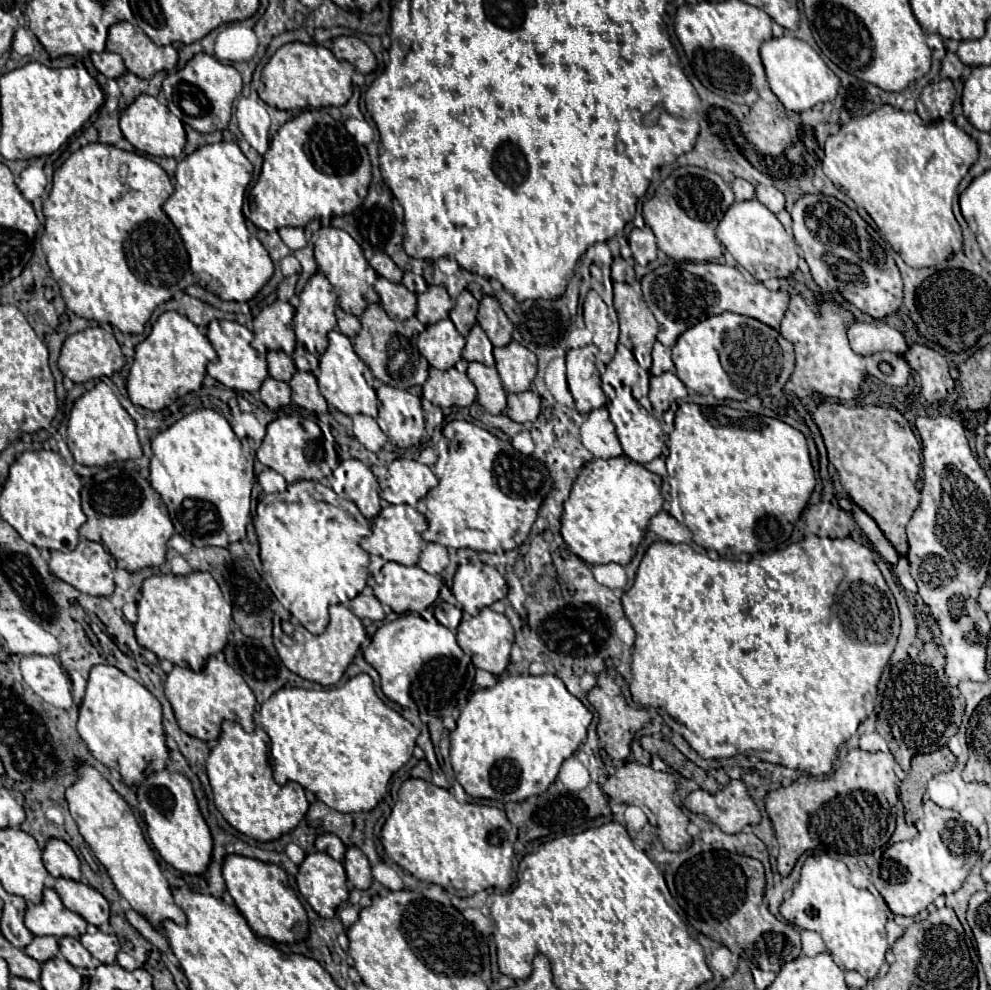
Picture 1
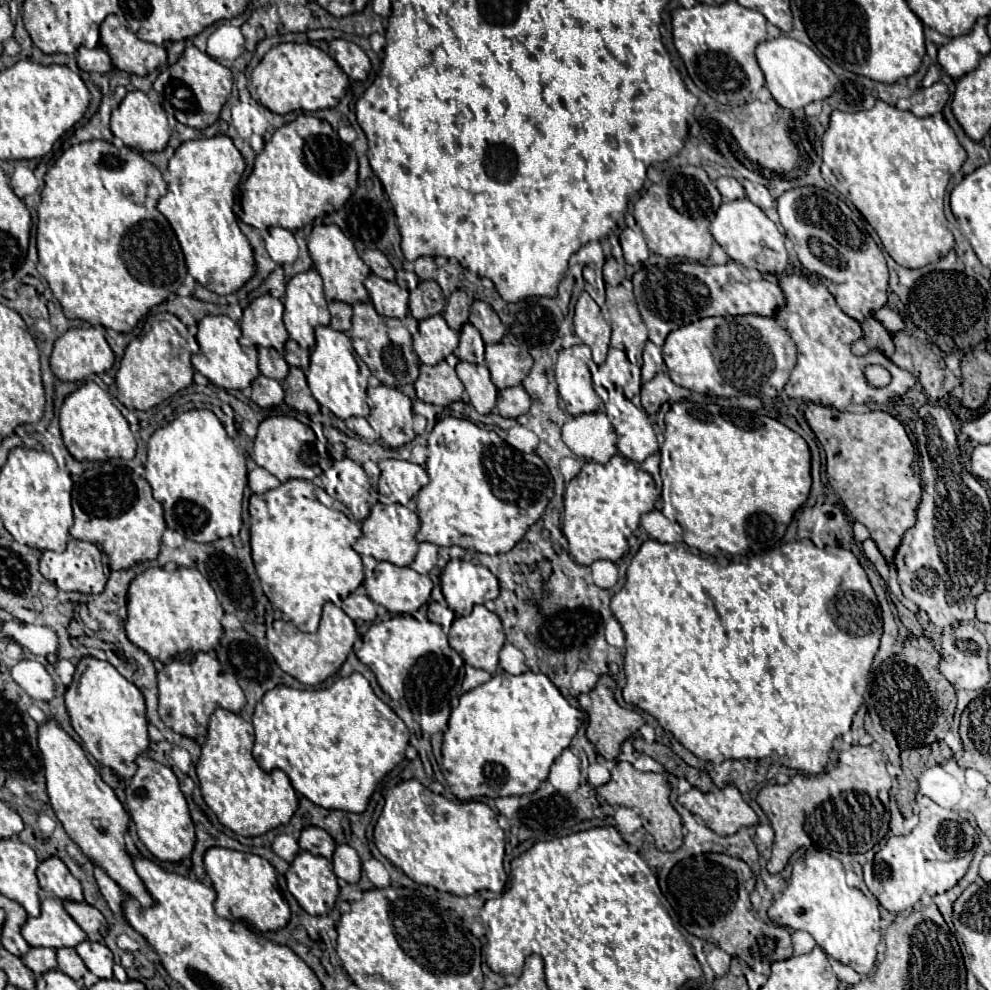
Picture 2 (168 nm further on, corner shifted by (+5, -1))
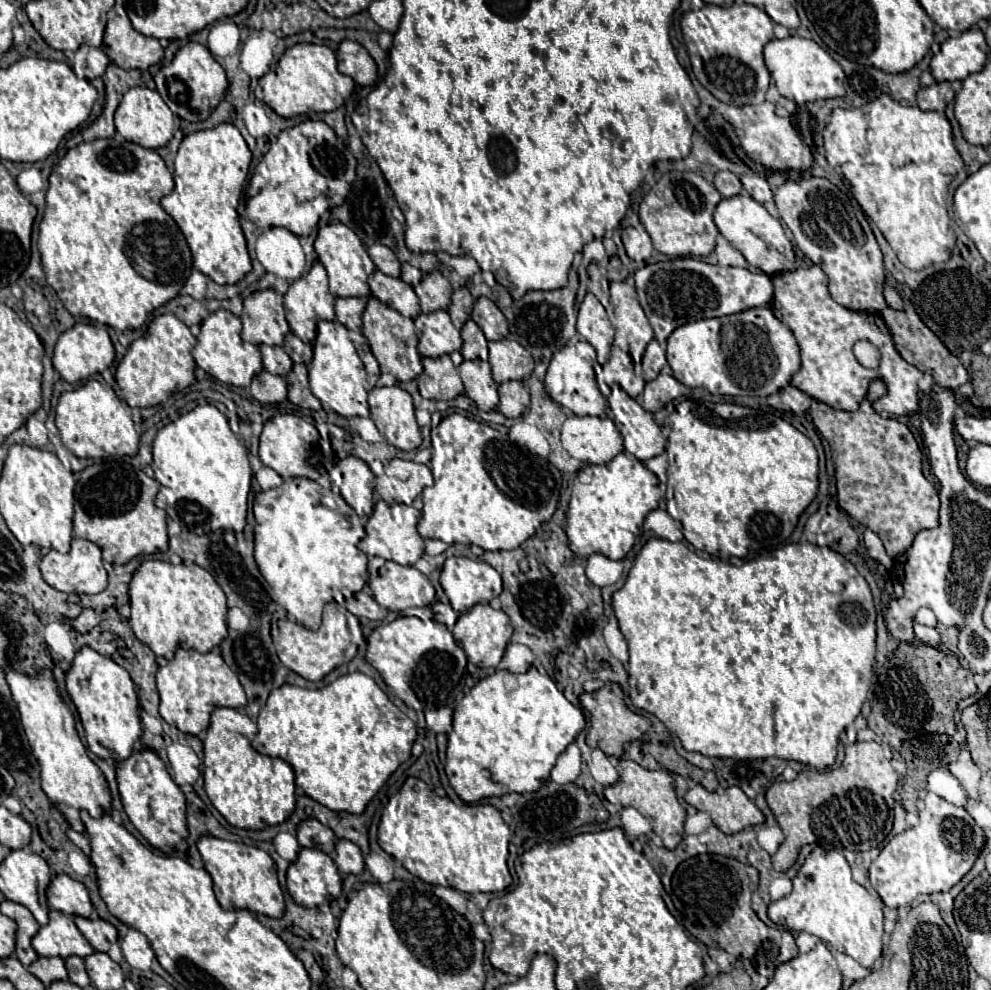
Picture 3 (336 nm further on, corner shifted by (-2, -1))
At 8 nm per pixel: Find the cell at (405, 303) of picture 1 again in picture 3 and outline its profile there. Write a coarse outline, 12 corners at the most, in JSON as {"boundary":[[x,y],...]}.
{"boundary":[[374,270],[372,296],[406,318],[420,314],[414,288]]}

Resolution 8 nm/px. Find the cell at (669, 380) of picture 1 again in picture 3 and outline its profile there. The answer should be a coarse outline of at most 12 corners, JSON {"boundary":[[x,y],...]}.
{"boundary":[[672,374],[646,384],[642,408],[658,412],[688,397],[690,389]]}

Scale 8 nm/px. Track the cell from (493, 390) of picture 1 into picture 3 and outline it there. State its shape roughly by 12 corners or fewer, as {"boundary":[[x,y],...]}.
{"boundary":[[464,360],[458,366],[466,396],[480,410],[498,406],[490,364]]}

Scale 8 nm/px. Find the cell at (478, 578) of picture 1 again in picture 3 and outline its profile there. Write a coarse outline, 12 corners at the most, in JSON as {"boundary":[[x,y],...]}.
{"boundary":[[452,556],[440,584],[460,614],[502,592],[484,560]]}

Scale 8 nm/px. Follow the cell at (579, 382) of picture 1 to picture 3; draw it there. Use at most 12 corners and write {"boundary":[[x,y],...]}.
{"boundary":[[572,344],[554,354],[546,392],[576,416],[606,416],[594,368]]}

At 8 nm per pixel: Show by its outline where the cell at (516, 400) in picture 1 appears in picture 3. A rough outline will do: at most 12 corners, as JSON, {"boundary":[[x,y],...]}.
{"boundary":[[524,382],[498,386],[500,412],[506,418],[520,418],[530,406]]}

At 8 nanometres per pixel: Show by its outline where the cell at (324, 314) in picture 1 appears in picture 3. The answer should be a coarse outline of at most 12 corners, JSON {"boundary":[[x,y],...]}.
{"boundary":[[320,262],[284,294],[286,320],[304,342],[334,320],[334,296]]}

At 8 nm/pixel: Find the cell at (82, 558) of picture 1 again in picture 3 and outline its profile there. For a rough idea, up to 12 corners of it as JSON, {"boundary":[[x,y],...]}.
{"boundary":[[74,538],[66,554],[50,550],[40,572],[66,594],[108,586],[94,542]]}

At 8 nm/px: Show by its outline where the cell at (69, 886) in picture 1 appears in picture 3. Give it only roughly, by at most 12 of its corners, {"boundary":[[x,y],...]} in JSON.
{"boundary":[[74,918],[78,930],[98,952],[118,940],[102,918]]}

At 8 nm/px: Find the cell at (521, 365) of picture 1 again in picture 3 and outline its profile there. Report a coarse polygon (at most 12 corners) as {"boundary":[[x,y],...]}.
{"boundary":[[512,340],[488,342],[492,378],[526,380],[532,354]]}

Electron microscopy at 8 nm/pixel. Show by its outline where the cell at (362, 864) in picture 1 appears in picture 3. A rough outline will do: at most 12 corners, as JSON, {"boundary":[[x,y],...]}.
{"boundary":[[338,840],[334,864],[342,874],[362,874],[364,858],[356,844]]}

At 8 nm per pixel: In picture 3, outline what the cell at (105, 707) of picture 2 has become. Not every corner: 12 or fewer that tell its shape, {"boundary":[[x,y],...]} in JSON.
{"boundary":[[84,646],[66,674],[88,748],[124,762],[142,736],[130,674]]}

